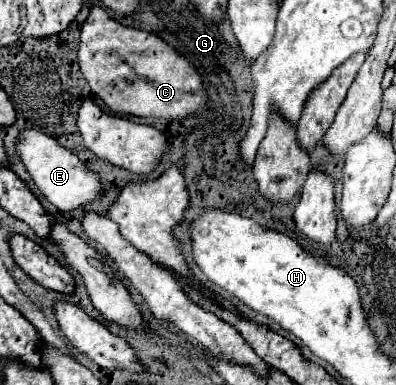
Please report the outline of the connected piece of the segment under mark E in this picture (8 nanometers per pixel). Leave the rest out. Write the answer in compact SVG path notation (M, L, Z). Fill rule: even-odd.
M24 131L18 141L18 153L22 157L22 163L26 165L28 173L32 175L36 187L44 193L44 197L58 209L58 211L74 211L80 209L92 201L102 199L104 187L102 179L90 171L70 149L62 147L54 137L48 137L40 131Z

